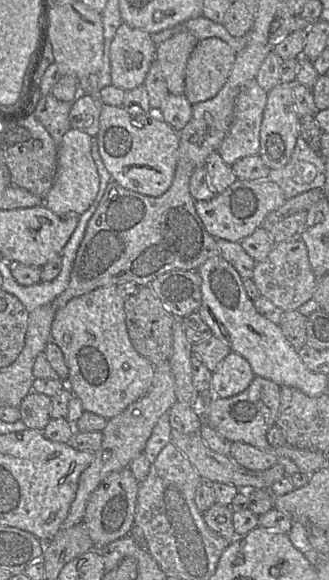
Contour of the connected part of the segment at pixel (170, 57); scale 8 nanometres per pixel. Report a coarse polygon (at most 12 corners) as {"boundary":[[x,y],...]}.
{"boundary":[[180,32],[157,45],[170,94],[184,94],[186,64],[197,43]]}

